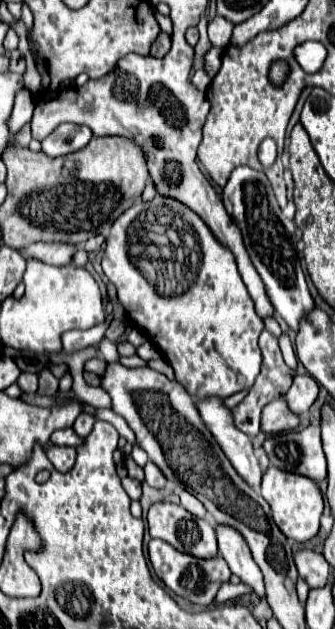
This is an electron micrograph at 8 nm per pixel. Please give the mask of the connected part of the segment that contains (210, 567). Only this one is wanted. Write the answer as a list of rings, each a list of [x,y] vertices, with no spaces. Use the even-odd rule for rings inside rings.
[[[151,539],[149,541],[149,561],[153,565],[155,575],[175,593],[185,597],[191,603],[197,605],[211,605],[215,603],[215,593],[219,591],[223,581],[229,581],[229,567],[225,563],[223,557],[215,557],[215,559],[195,559],[193,555],[181,553],[177,549],[173,549],[169,543],[161,541],[161,539]]]

